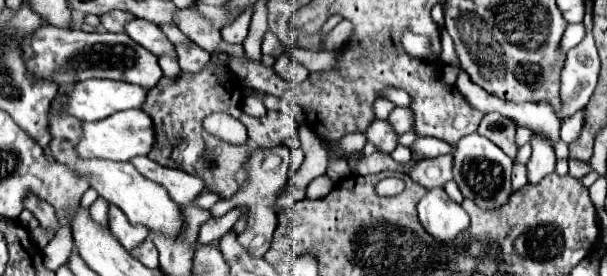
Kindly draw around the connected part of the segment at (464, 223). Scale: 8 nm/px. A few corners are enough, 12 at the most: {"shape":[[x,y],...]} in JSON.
{"shape":[[430,188],[418,202],[422,226],[452,240],[470,218],[444,188]]}

